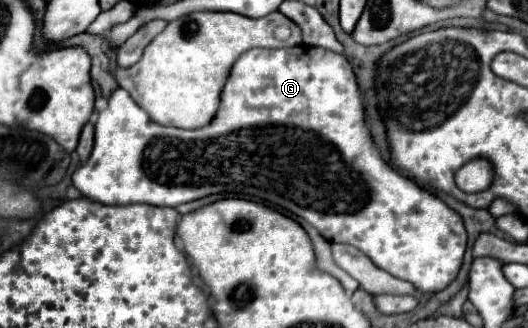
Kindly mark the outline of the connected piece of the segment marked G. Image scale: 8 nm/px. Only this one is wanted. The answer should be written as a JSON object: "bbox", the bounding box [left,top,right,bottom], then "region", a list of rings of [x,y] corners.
{"bbox":[73,47,467,293],"region":[[[293,47],[293,49],[251,49],[247,53],[243,53],[237,63],[231,69],[231,75],[225,83],[225,89],[221,93],[221,109],[217,113],[217,117],[213,119],[211,125],[203,127],[203,129],[193,129],[193,131],[185,131],[185,129],[175,129],[175,127],[163,127],[159,123],[153,123],[149,119],[149,115],[137,105],[133,103],[131,95],[117,87],[111,97],[107,99],[107,109],[103,109],[99,113],[99,121],[95,125],[95,147],[91,151],[91,157],[73,173],[73,185],[81,191],[83,197],[95,201],[95,203],[103,203],[103,205],[131,205],[131,203],[147,203],[147,205],[157,205],[157,207],[177,207],[181,203],[193,201],[193,199],[201,199],[213,193],[225,193],[231,195],[235,193],[237,197],[251,197],[251,199],[259,199],[265,203],[273,203],[279,205],[299,217],[303,217],[305,221],[309,221],[327,241],[331,243],[347,243],[353,245],[357,249],[361,249],[377,267],[389,271],[391,275],[413,283],[415,287],[419,287],[419,291],[427,291],[427,293],[437,293],[443,291],[459,273],[461,263],[463,263],[463,253],[467,247],[467,231],[463,227],[463,219],[459,213],[455,213],[443,199],[439,199],[437,195],[429,193],[427,189],[421,189],[417,183],[413,183],[411,179],[403,177],[401,173],[397,173],[391,165],[387,165],[387,161],[381,157],[381,151],[375,147],[371,133],[365,125],[365,111],[363,111],[363,103],[361,103],[361,93],[357,89],[357,81],[353,75],[351,65],[347,63],[347,59],[343,55],[337,55],[329,49],[323,47]]]}

